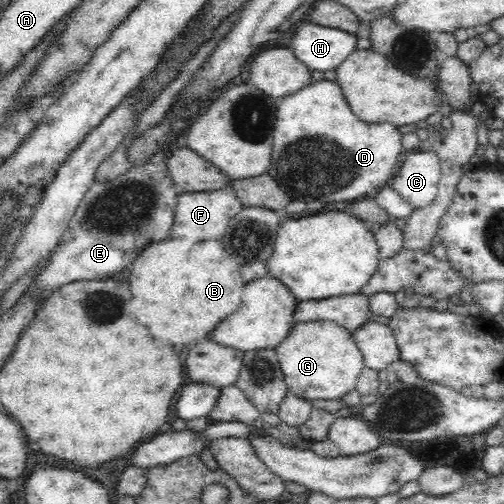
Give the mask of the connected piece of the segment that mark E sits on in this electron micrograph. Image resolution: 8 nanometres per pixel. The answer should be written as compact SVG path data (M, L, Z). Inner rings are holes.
M164 159L132 164L128 172L120 174L118 178L114 178L110 182L93 183L69 220L65 237L59 240L59 244L48 258L48 263L39 271L29 289L23 294L38 296L40 290L52 292L69 282L109 279L114 277L112 274L121 274L128 270L132 262L140 256L144 246L168 238L173 225L179 193L167 175L162 176L160 180L158 178L154 180L154 174L158 172L158 169L165 173L168 172Z

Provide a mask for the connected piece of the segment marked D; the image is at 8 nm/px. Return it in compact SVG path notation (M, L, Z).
M320 80L308 84L298 92L276 100L276 120L273 131L272 168L270 177L278 187L292 200L302 196L306 200L322 200L322 202L342 202L354 200L377 188L386 187L400 168L401 159L405 156L402 150L402 134L395 125L368 124L358 119L346 102L340 85L334 80Z

